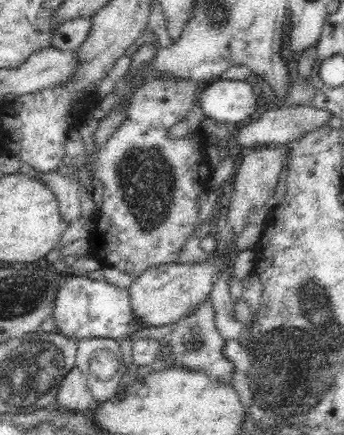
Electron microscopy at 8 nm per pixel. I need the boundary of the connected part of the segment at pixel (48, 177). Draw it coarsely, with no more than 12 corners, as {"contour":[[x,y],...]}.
{"contour":[[57,170],[39,172],[67,224],[79,218],[79,179]]}

